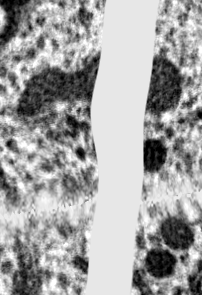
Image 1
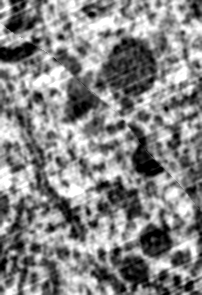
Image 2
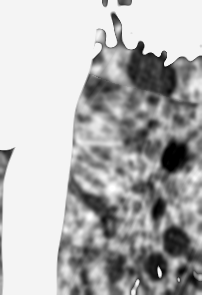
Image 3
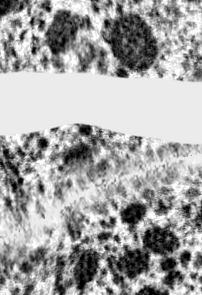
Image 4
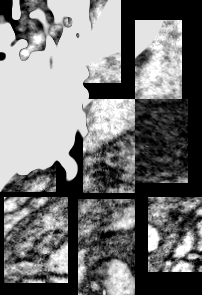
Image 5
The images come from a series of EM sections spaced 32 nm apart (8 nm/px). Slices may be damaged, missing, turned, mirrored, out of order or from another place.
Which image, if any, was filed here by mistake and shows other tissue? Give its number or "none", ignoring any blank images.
5

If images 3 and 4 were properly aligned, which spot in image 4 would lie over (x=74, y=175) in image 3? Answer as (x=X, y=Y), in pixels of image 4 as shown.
(x=25, y=205)

